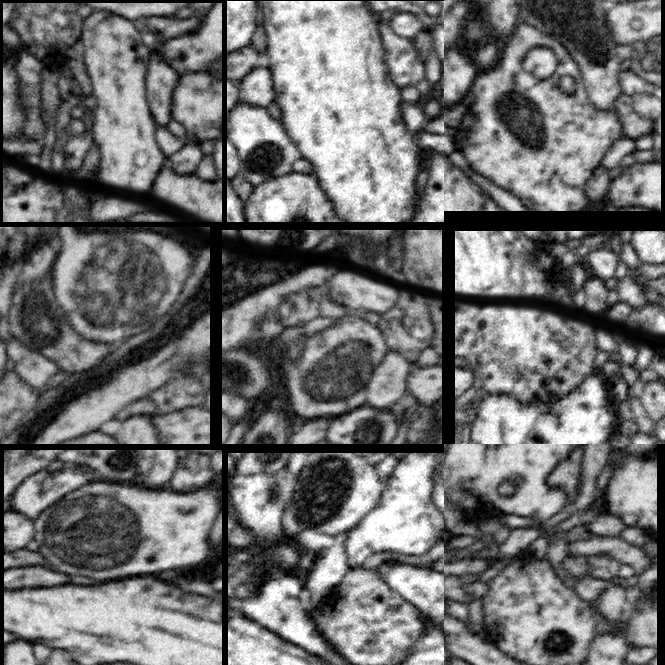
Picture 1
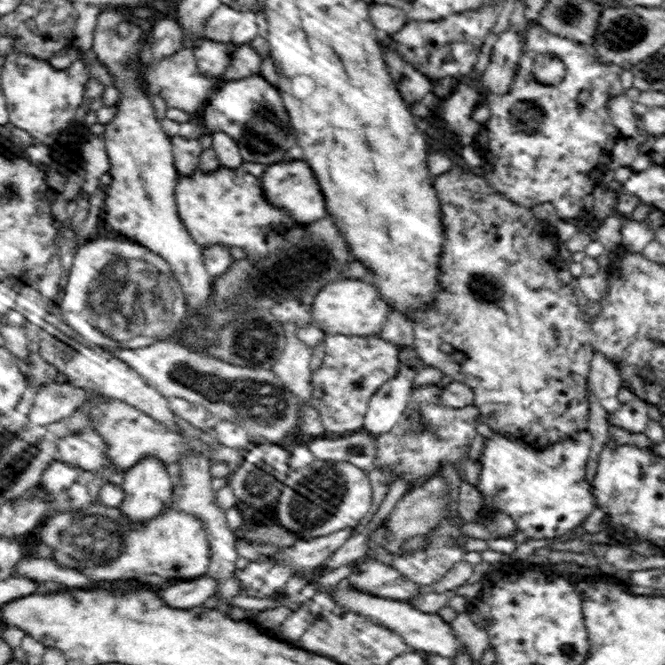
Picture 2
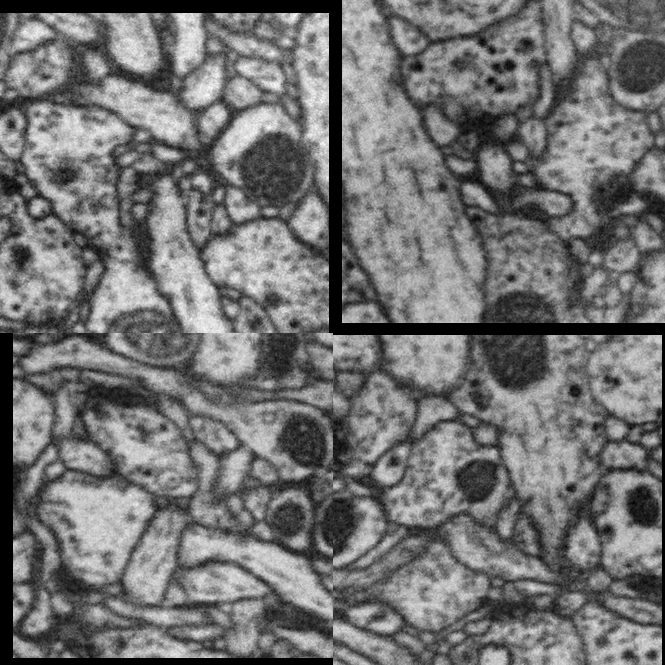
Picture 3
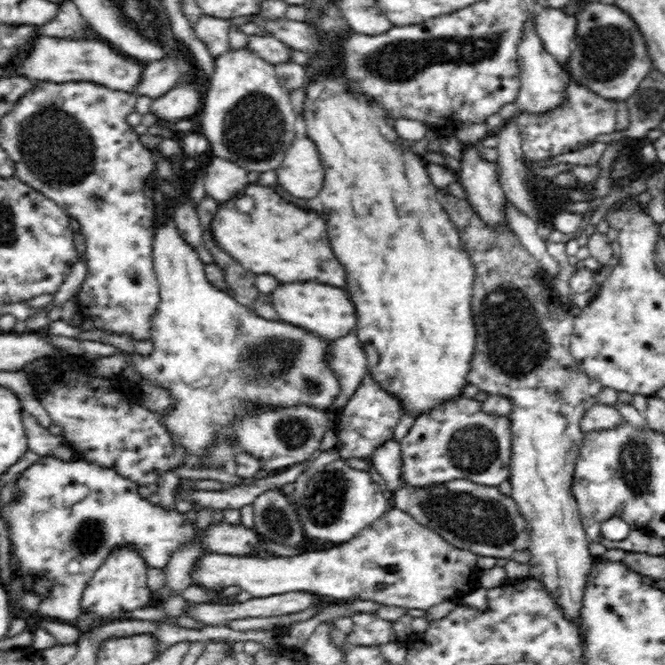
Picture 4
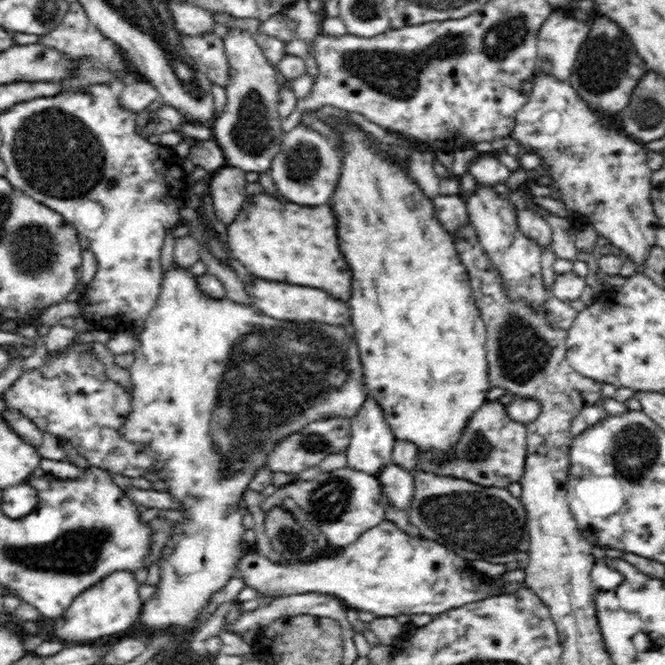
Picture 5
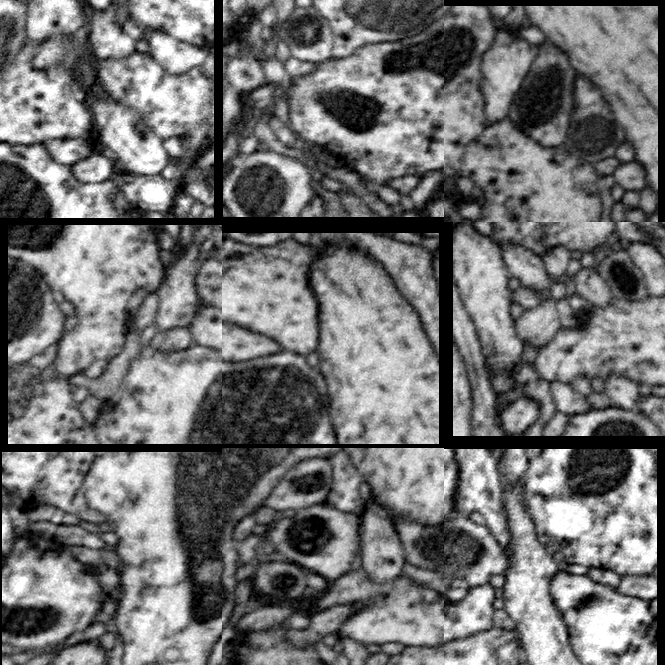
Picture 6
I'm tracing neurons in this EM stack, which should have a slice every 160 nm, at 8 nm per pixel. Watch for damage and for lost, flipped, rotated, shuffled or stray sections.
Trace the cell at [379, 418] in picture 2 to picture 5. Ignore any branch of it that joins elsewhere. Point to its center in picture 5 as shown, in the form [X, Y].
[398, 484]

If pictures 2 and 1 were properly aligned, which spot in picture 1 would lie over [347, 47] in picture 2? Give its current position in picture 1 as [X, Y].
[349, 59]

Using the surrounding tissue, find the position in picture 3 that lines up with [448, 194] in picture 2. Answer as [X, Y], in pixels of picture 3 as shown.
[475, 215]

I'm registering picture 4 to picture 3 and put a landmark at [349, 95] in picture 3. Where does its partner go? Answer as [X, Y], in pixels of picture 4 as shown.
[320, 77]

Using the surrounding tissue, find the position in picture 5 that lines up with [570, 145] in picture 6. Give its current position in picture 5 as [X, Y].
[627, 130]

